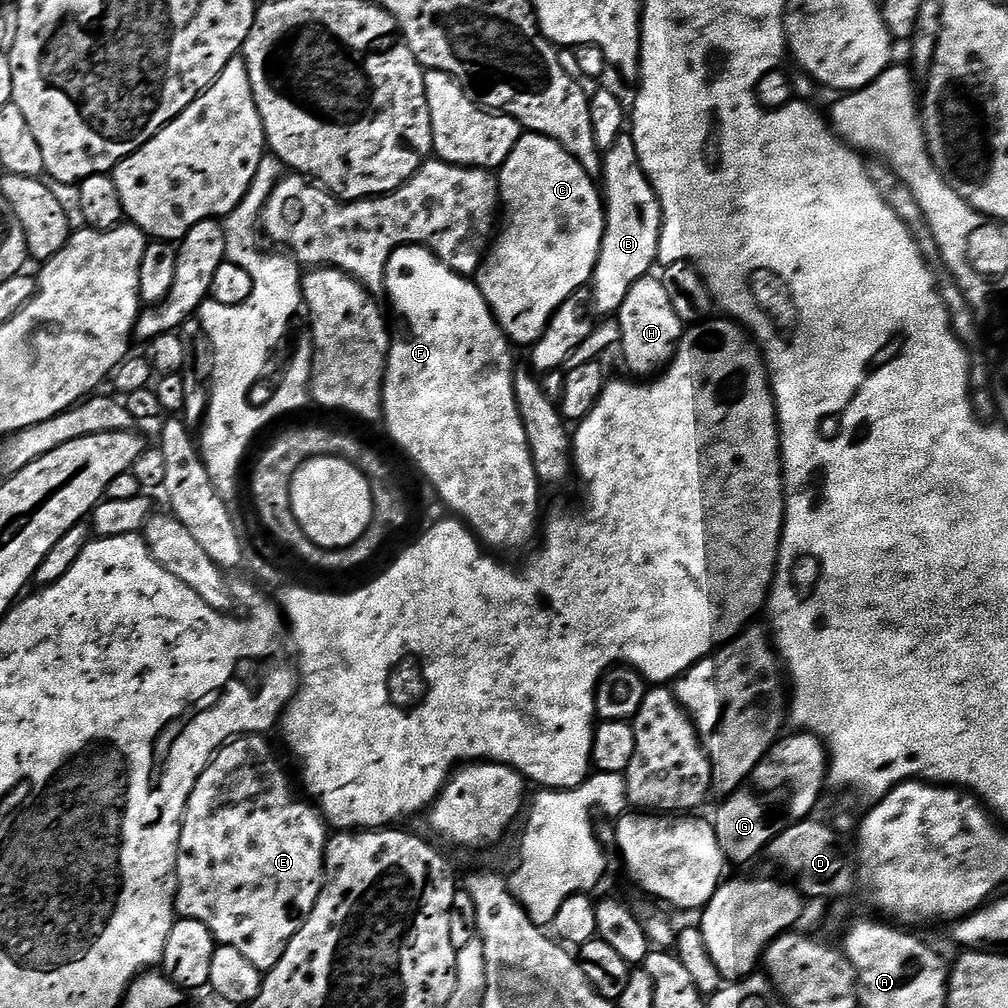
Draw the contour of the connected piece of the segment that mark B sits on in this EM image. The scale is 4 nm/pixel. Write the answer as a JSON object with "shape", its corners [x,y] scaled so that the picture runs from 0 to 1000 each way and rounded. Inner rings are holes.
{"shape":[[[616,133],[597,155],[597,197],[599,199],[599,235],[585,279],[586,305],[596,314],[611,312],[629,280],[652,265],[655,225],[659,213],[651,190],[637,169],[633,149],[626,134]]]}

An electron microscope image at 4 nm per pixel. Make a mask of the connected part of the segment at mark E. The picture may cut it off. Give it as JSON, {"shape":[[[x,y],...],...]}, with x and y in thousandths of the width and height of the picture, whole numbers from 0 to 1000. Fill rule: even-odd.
{"shape":[[[243,728],[226,735],[221,742],[214,745],[210,755],[200,764],[188,792],[185,796],[183,814],[179,820],[179,834],[175,848],[175,904],[184,913],[200,915],[208,923],[215,938],[236,942],[236,946],[244,946],[244,950],[259,966],[276,958],[276,950],[284,942],[288,931],[302,917],[302,912],[312,903],[312,895],[315,895],[317,880],[321,878],[321,844],[327,832],[323,814],[309,797],[294,794],[294,786],[286,775],[286,766],[278,759],[274,746],[270,743],[267,731],[262,728]]]}

